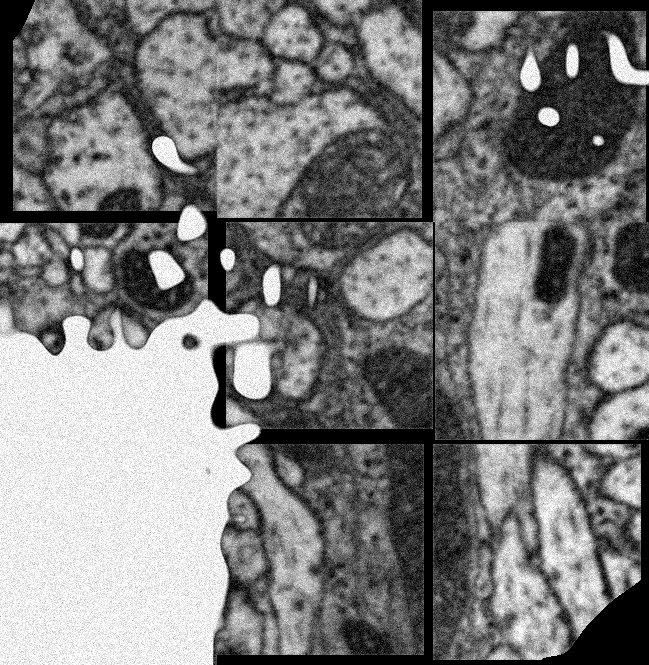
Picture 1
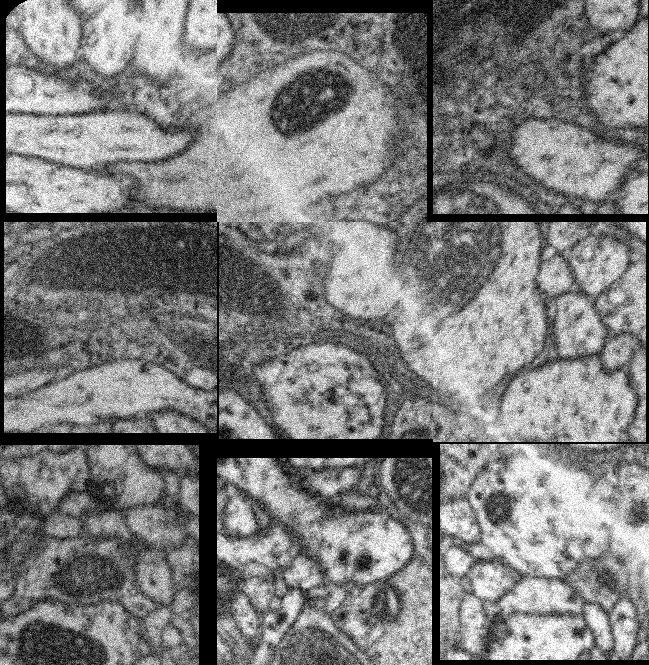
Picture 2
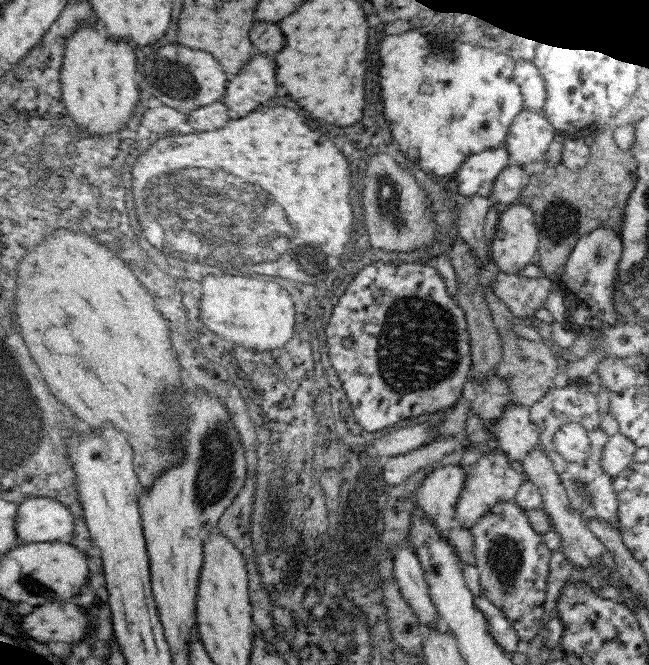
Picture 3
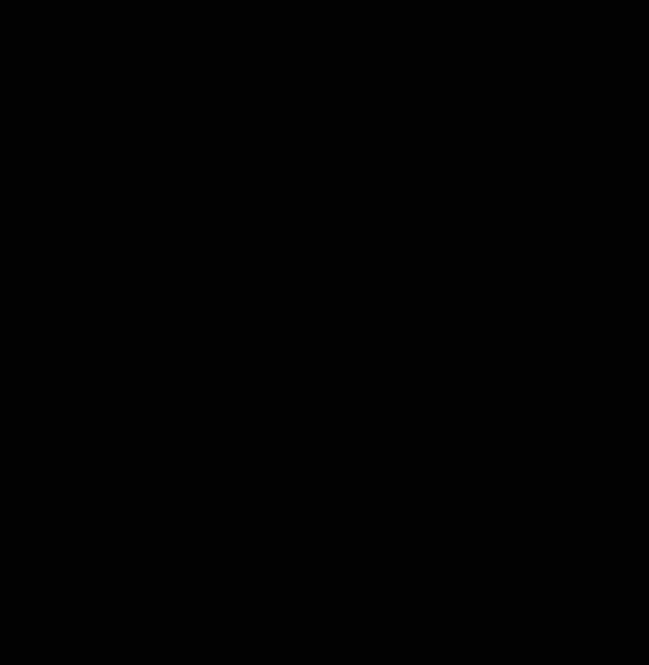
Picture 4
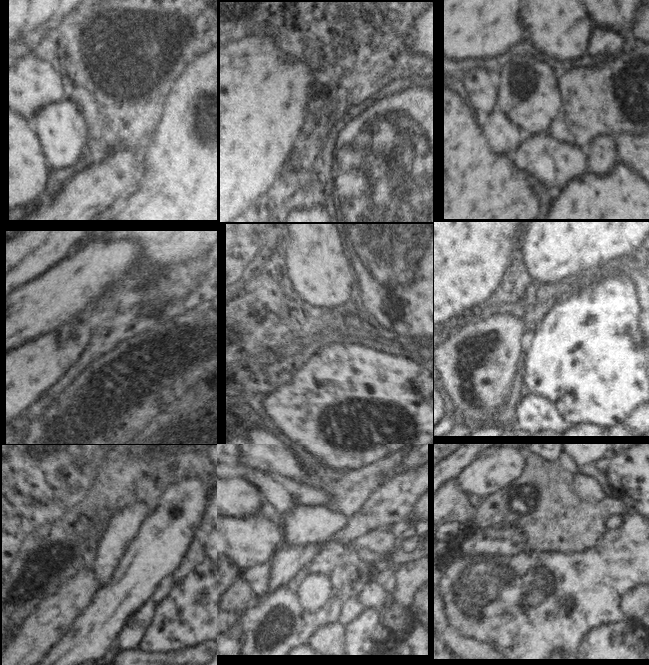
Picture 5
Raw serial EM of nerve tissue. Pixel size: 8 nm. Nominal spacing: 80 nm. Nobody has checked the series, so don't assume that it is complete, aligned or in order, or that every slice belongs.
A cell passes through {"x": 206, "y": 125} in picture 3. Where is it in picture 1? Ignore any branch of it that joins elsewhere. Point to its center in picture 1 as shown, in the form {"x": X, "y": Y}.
{"x": 293, "y": 80}

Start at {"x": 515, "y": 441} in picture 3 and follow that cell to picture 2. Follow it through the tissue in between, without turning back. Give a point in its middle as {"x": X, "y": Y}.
{"x": 237, "y": 518}

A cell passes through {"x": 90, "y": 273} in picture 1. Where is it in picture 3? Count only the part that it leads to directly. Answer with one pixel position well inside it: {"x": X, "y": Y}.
{"x": 475, "y": 176}

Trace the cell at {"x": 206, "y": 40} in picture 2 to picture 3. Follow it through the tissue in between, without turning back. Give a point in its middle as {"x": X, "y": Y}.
{"x": 39, "y": 518}

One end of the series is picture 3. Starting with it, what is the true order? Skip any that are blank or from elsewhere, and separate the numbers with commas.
3, 5, 2, 1

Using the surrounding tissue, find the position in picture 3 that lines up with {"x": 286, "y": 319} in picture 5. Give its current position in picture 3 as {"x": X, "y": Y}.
{"x": 298, "y": 374}

